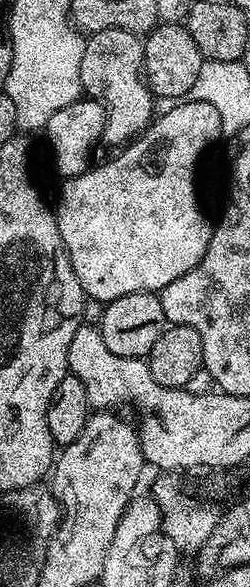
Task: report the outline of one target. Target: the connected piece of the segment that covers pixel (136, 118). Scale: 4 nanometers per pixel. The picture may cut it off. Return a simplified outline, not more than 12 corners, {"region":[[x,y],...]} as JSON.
{"region":[[86,40],[83,93],[106,109],[101,139],[125,146],[156,116],[143,41]]}

